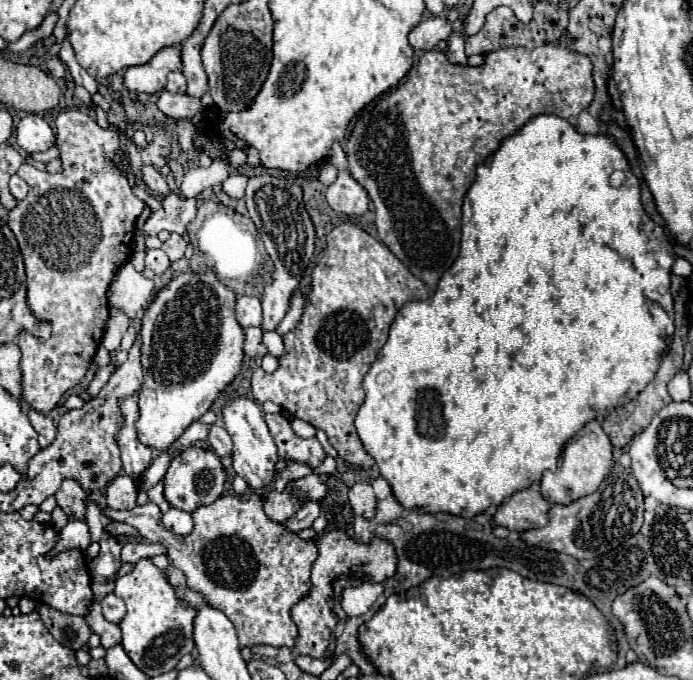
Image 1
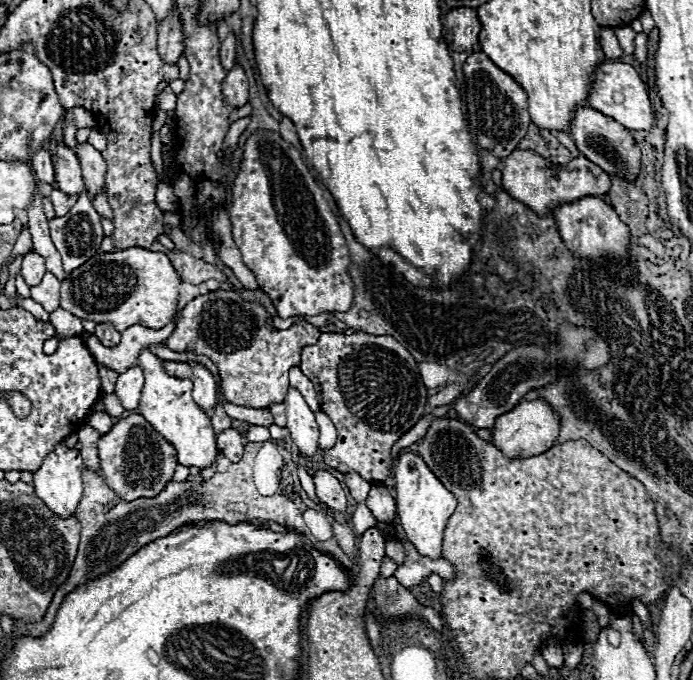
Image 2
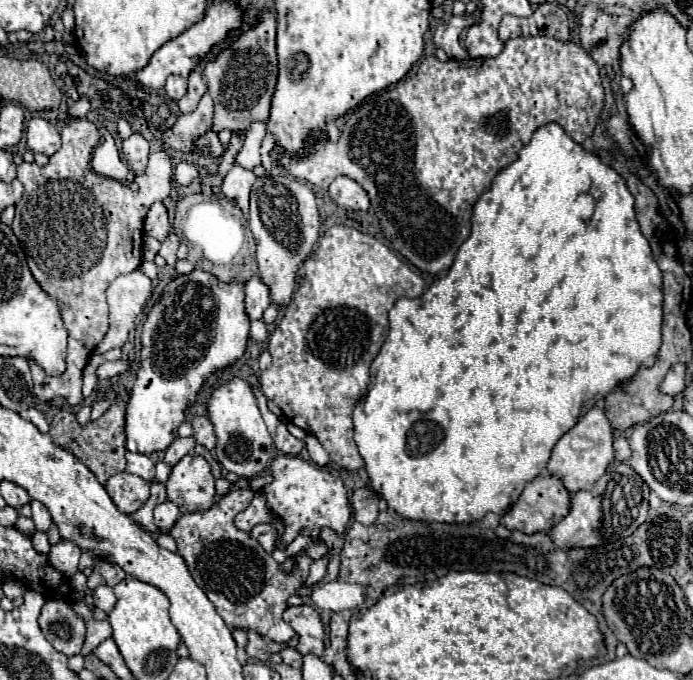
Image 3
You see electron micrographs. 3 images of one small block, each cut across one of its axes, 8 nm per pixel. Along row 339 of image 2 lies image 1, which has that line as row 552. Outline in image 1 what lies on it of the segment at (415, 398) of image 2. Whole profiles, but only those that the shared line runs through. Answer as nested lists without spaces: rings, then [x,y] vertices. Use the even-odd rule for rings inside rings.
[[[340,530],[328,532],[316,540],[318,546],[318,560],[312,566],[312,588],[310,596],[296,602],[294,608],[290,610],[294,624],[298,626],[298,638],[294,644],[294,654],[306,654],[312,658],[326,660],[328,648],[332,644],[332,634],[336,630],[338,618],[332,612],[332,580],[340,574],[350,574],[352,576],[372,576],[376,582],[384,582],[396,572],[396,562],[394,562],[394,550],[386,546],[386,542],[370,542],[370,544],[360,544],[354,542],[350,536],[346,536]]]

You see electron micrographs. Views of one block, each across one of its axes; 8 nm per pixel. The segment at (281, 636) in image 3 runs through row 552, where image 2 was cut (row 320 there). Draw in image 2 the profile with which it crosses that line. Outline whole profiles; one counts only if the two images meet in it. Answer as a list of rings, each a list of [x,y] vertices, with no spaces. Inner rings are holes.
[[[214,290],[196,296],[182,308],[182,316],[166,346],[174,352],[208,356],[220,370],[226,402],[246,408],[268,408],[268,404],[284,400],[288,370],[300,364],[302,348],[314,344],[320,336],[320,330],[310,322],[300,320],[288,330],[278,330],[268,326],[268,318],[260,302],[248,302],[232,290]]]

